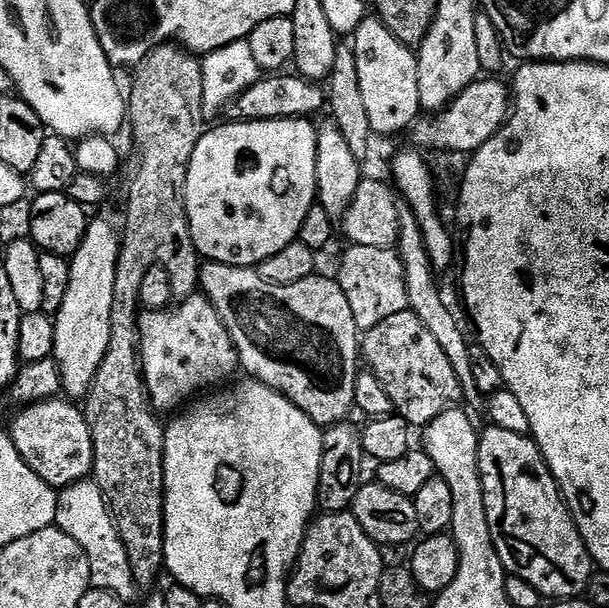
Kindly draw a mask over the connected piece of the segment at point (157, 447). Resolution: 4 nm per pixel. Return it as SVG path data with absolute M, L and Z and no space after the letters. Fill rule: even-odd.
M174 42L164 43L162 47L153 49L147 54L146 59L138 64L135 75L135 84L132 85L131 91L129 87L129 123L135 126L135 139L139 142L141 150L142 163L140 172L133 176L131 183L131 197L127 201L127 211L131 216L128 217L127 235L125 231L125 246L122 248L119 256L119 272L117 273L117 281L115 282L115 300L113 301L113 317L111 318L111 340L109 341L109 349L105 353L105 361L101 361L101 369L97 373L95 383L89 392L89 398L85 403L85 414L87 420L91 422L91 432L95 441L95 470L94 478L97 480L103 492L107 494L107 501L111 504L111 513L115 517L115 523L119 526L119 532L123 537L123 544L129 553L129 563L132 567L132 573L135 582L140 588L151 587L155 583L155 578L159 574L164 574L165 564L165 497L163 490L165 489L165 441L163 440L163 432L165 430L164 420L157 414L151 403L151 394L147 390L147 381L143 376L143 357L141 354L141 342L139 337L139 316L141 314L141 281L145 281L145 273L149 273L151 267L166 267L171 274L171 284L175 290L176 296L186 297L196 294L199 287L199 269L201 266L201 256L199 250L195 248L193 241L193 233L189 225L189 217L187 216L187 198L185 197L185 189L187 188L187 174L189 173L189 161L193 161L193 149L197 149L197 141L201 141L205 130L205 116L203 114L203 82L204 82L204 60L198 54L192 53L182 45L176 45Z

